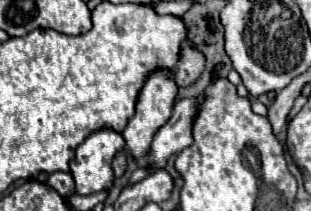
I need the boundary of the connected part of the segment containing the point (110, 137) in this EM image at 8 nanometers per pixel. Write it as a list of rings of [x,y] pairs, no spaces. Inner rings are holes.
[[[100,129],[88,135],[82,145],[78,145],[76,157],[70,163],[70,173],[76,181],[78,195],[92,195],[112,189],[114,173],[110,163],[116,151],[122,147],[122,135],[112,129]]]

